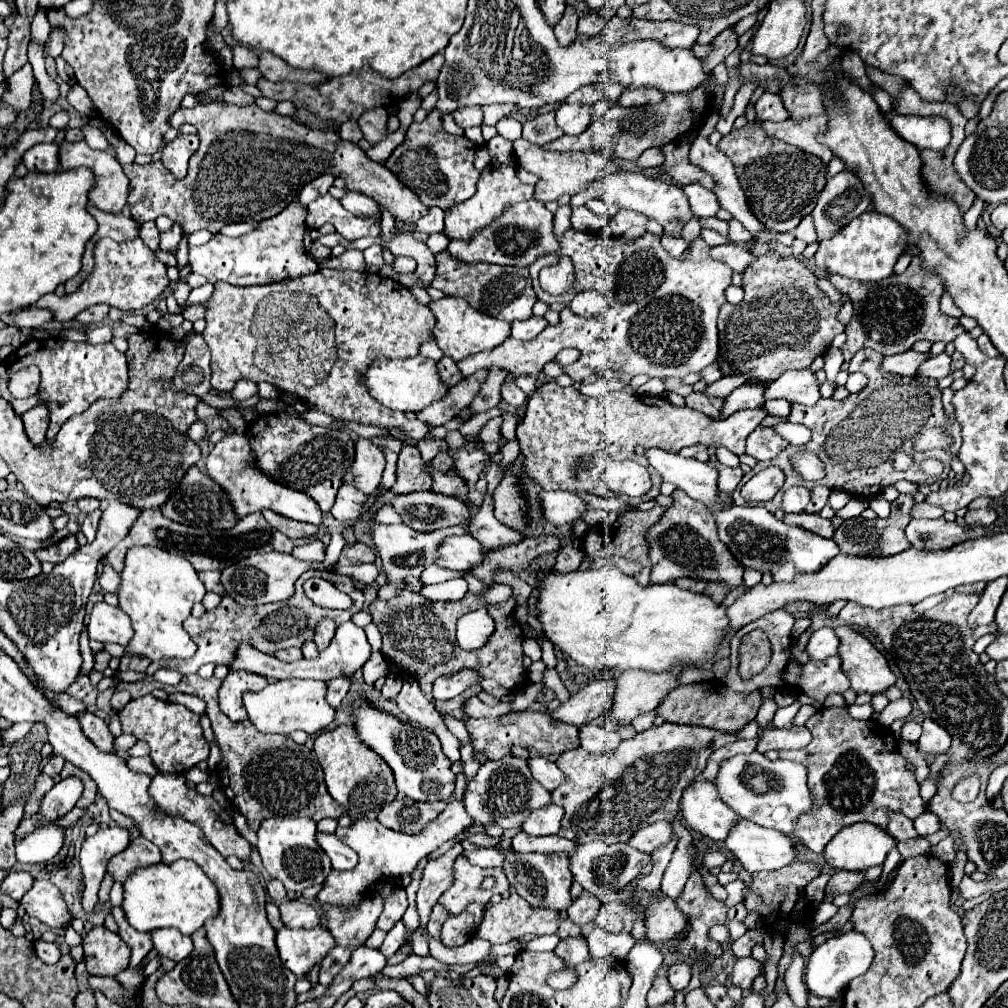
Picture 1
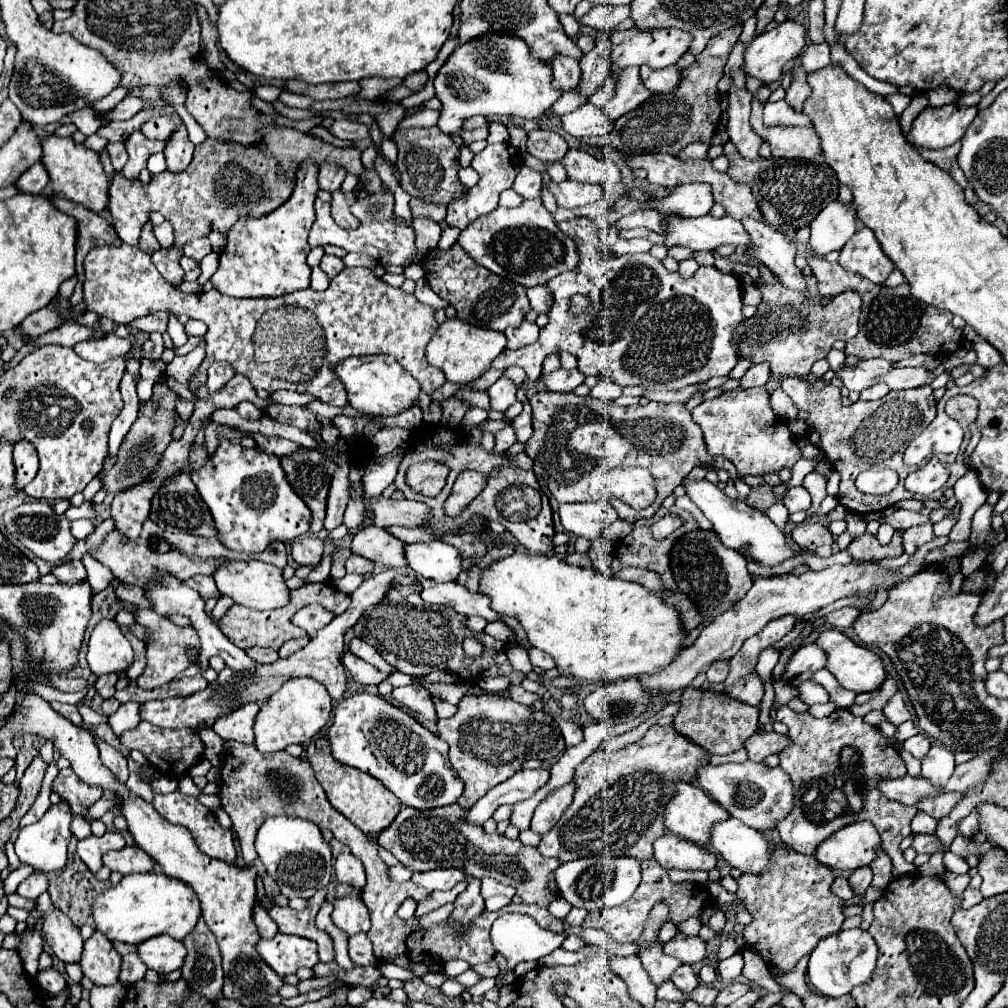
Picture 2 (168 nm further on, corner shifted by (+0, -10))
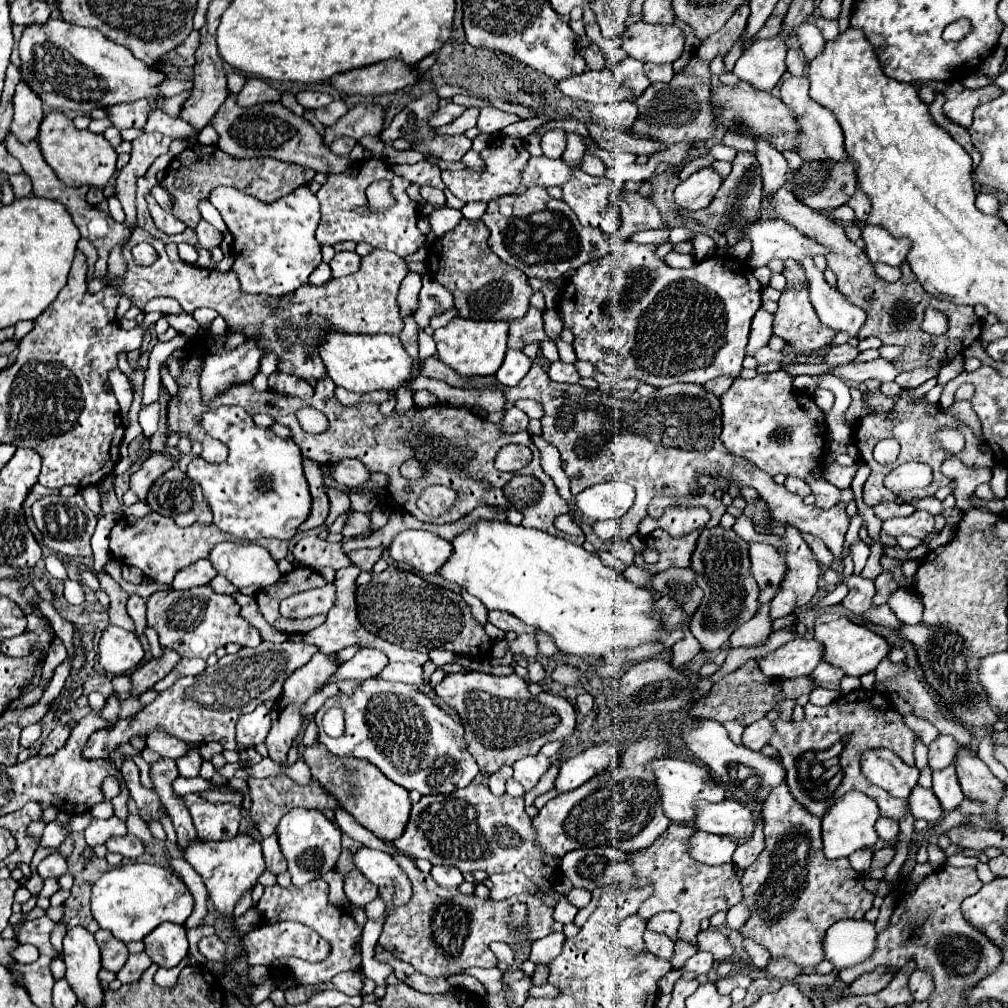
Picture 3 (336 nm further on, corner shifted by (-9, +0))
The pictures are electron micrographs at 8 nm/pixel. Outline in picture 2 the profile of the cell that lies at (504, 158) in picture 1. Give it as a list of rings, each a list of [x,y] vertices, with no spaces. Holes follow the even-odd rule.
[[[504,142],[504,144],[488,144],[482,152],[478,152],[472,158],[472,168],[480,174],[478,186],[474,186],[472,190],[466,190],[466,194],[462,198],[448,202],[446,222],[448,222],[448,226],[456,226],[460,230],[464,230],[468,224],[472,224],[478,216],[490,214],[492,210],[498,208],[498,196],[500,196],[500,192],[506,190],[506,188],[510,188],[512,182],[514,182],[514,178],[516,178],[516,172],[520,168],[520,154],[508,142]]]

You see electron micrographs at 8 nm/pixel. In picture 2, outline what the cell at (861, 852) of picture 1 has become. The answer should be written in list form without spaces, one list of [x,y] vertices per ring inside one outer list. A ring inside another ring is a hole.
[[[852,822],[832,836],[828,836],[816,848],[816,860],[832,870],[856,870],[868,866],[876,858],[880,836],[872,822]]]

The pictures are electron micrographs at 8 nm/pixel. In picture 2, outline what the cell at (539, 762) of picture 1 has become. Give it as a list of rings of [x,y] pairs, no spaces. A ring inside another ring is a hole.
[[[546,768],[520,770],[500,786],[488,790],[488,794],[468,810],[468,822],[472,822],[474,826],[482,826],[488,820],[488,812],[492,814],[502,804],[516,804],[520,800],[530,798],[538,788],[548,782],[548,778],[550,772]]]

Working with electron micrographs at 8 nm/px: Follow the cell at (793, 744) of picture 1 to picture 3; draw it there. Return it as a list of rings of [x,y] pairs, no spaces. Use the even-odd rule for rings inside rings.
[[[761,718],[753,724],[749,724],[743,732],[743,746],[751,748],[751,750],[761,750],[769,738],[775,734],[775,728],[773,724],[767,720],[767,718]]]

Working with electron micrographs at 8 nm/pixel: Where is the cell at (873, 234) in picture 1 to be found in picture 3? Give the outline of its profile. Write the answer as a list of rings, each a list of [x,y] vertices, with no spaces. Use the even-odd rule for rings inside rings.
[[[865,224],[861,228],[861,238],[865,242],[865,252],[873,264],[883,262],[889,266],[899,266],[909,250],[907,240],[895,240],[885,228],[875,224]]]

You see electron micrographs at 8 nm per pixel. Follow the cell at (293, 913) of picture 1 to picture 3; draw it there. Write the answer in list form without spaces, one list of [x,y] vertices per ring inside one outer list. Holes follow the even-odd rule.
[[[313,880],[311,884],[297,888],[281,888],[279,884],[267,886],[265,894],[257,902],[257,908],[263,912],[267,922],[279,922],[279,920],[295,920],[303,922],[305,926],[313,928],[315,932],[321,932],[321,936],[331,944],[331,954],[319,962],[319,964],[297,964],[297,962],[273,962],[273,966],[283,966],[289,970],[291,978],[297,980],[297,984],[319,984],[331,980],[335,974],[343,970],[359,970],[361,968],[361,954],[355,952],[353,944],[357,936],[361,934],[361,928],[353,922],[353,918],[347,912],[339,912],[337,908],[329,906],[327,902],[329,886],[325,880]]]

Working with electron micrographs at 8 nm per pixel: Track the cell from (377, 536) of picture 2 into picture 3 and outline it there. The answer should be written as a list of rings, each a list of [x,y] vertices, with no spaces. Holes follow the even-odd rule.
[[[351,512],[345,528],[343,528],[343,536],[345,538],[353,538],[353,536],[363,536],[363,534],[371,534],[371,520],[367,514],[363,512]]]

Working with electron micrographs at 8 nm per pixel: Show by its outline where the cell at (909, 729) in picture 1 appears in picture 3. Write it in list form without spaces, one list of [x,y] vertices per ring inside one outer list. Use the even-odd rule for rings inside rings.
[[[937,736],[931,744],[929,744],[929,766],[931,770],[941,770],[945,766],[949,766],[955,758],[959,750],[959,744],[953,736]]]

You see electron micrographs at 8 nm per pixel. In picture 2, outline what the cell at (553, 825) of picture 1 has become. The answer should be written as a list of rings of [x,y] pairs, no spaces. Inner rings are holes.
[[[568,782],[564,784],[562,788],[554,790],[552,794],[546,796],[546,800],[542,800],[538,804],[538,808],[534,810],[534,818],[532,818],[532,830],[538,832],[538,834],[546,834],[560,818],[560,814],[564,812],[564,808],[572,802],[572,796],[574,796],[574,782]]]

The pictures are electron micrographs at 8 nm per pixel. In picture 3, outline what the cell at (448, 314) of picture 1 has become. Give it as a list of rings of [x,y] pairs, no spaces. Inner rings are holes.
[[[453,318],[447,326],[437,328],[433,338],[437,342],[437,356],[441,362],[451,366],[461,376],[491,376],[495,374],[505,358],[505,342],[507,342],[509,326],[507,322],[489,322],[489,320],[469,320],[469,318]]]

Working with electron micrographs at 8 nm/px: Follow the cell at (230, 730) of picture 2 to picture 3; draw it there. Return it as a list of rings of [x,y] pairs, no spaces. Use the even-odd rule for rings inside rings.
[[[261,704],[253,712],[239,716],[239,720],[237,720],[237,742],[251,748],[251,746],[255,746],[267,738],[269,726],[271,726],[269,710],[265,708],[265,704]]]

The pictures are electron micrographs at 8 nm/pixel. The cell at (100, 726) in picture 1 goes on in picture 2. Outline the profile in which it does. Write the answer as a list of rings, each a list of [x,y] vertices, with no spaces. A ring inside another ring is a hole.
[[[100,740],[98,742],[98,748],[100,748],[100,752],[102,752],[102,764],[116,776],[116,780],[120,782],[120,784],[126,784],[126,780],[128,780],[128,762],[126,762],[126,758],[118,752],[118,750],[114,750],[112,746],[108,746],[104,740]]]

